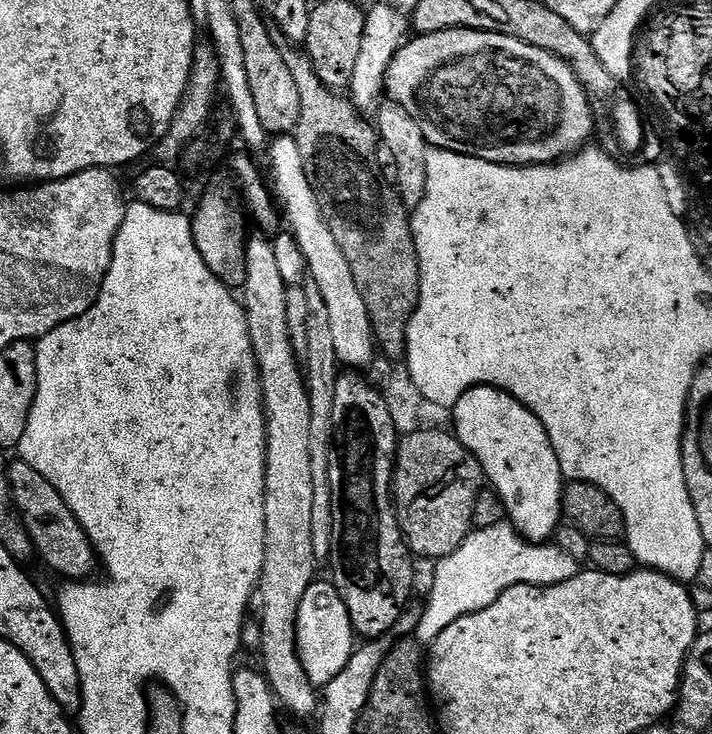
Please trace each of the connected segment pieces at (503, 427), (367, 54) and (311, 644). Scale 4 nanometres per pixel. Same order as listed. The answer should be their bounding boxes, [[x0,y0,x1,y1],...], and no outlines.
[[450,388,566,544],[350,2,410,118],[296,579,356,685]]

